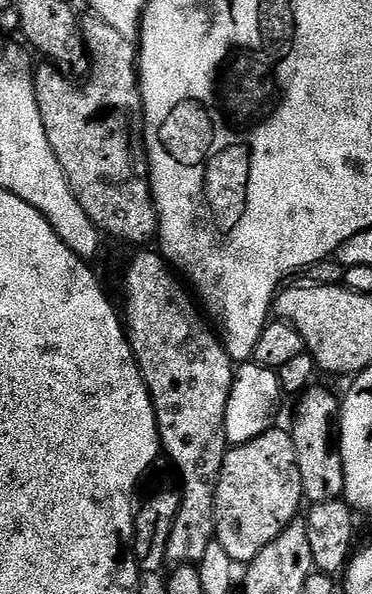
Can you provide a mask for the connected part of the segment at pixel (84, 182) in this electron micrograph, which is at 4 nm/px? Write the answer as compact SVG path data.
M89 16L89 19L86 17L83 22L83 29L85 31L85 48L89 51L89 60L91 63L91 69L87 75L87 80L82 81L78 84L74 79L64 75L56 66L52 64L41 64L36 67L35 70L35 85L37 87L37 99L39 100L39 112L43 116L43 128L47 128L47 140L51 140L51 152L55 152L55 160L59 160L59 164L63 164L63 172L67 176L69 181L69 187L71 192L75 196L75 200L79 200L79 204L83 204L83 212L87 212L87 216L97 225L98 230L101 231L102 235L108 236L109 234L113 238L118 238L121 242L145 242L141 244L149 244L149 241L152 243L154 241L155 235L157 233L157 209L153 203L153 193L149 187L149 158L145 155L145 136L143 133L143 103L141 101L141 79L139 77L139 46L136 41L127 36L122 36L120 32L115 28L111 28L111 24L107 24L103 19L96 16Z

